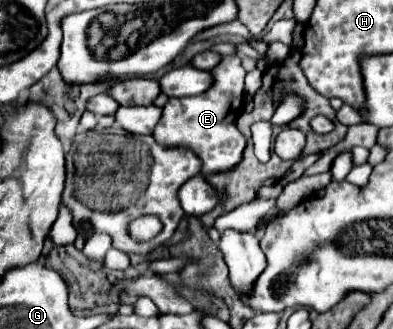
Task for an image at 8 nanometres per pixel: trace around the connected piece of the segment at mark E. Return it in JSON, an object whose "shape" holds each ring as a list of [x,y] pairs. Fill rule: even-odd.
{"shape":[[[236,54],[222,56],[220,64],[210,70],[212,86],[190,98],[168,98],[162,108],[162,118],[156,124],[152,136],[164,148],[188,148],[202,162],[202,176],[220,174],[236,168],[242,162],[246,138],[236,128],[236,118],[244,110],[244,76],[246,70]]]}

